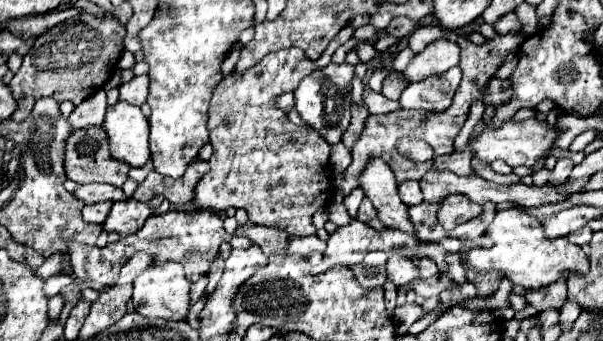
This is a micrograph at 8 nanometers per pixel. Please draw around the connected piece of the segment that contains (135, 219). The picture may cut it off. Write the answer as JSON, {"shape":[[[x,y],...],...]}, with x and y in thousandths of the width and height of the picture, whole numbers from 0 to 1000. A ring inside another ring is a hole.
{"shape":[[[257,578],[250,589],[250,619],[247,619],[247,595],[231,595],[224,584],[211,584],[204,595],[201,589],[187,595],[187,613],[184,613],[171,672],[177,683],[191,677],[201,695],[227,683],[237,666],[237,654],[244,648],[244,636],[254,630],[267,595],[270,595],[270,578]]]}

